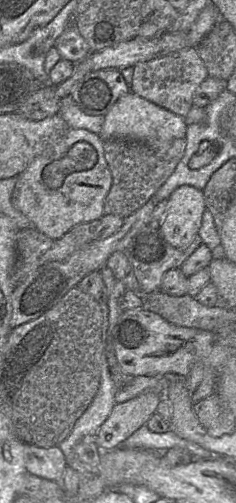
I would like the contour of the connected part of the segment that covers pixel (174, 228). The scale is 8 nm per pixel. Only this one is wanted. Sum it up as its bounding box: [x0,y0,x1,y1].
[160,185,206,248]

